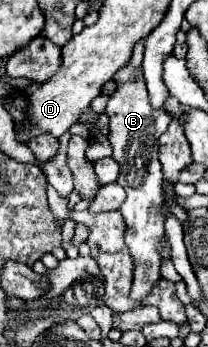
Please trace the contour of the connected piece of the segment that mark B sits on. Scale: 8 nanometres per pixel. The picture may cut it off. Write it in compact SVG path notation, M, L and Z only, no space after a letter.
M128 66L120 68L114 74L116 92L108 100L106 114L110 116L110 134L108 140L114 148L112 158L120 164L118 184L126 190L126 200L120 206L120 212L126 222L126 244L130 248L130 256L134 260L134 280L130 288L130 298L134 302L142 302L160 280L160 254L162 254L162 238L164 238L164 194L162 194L162 166L158 160L156 140L170 124L170 114L164 110L152 110L148 106L148 92L144 90L144 78L140 82L132 82L128 74Z

